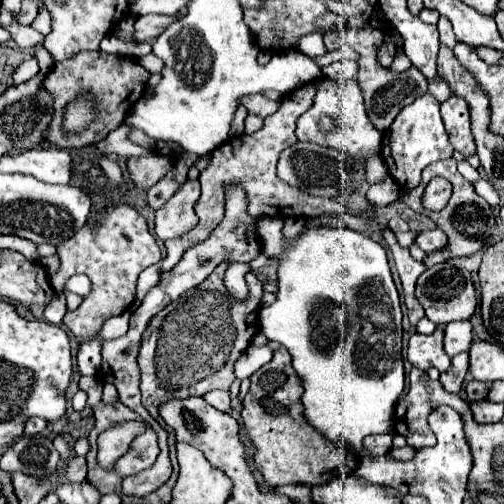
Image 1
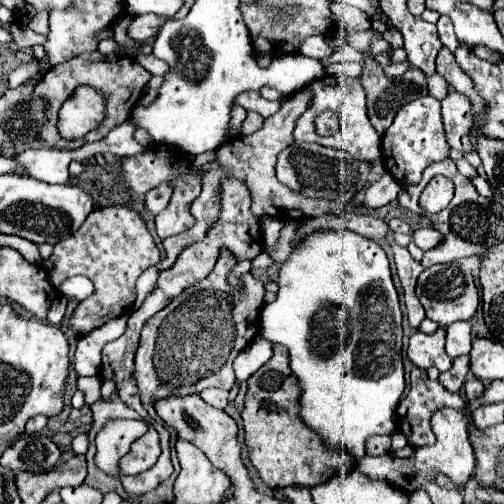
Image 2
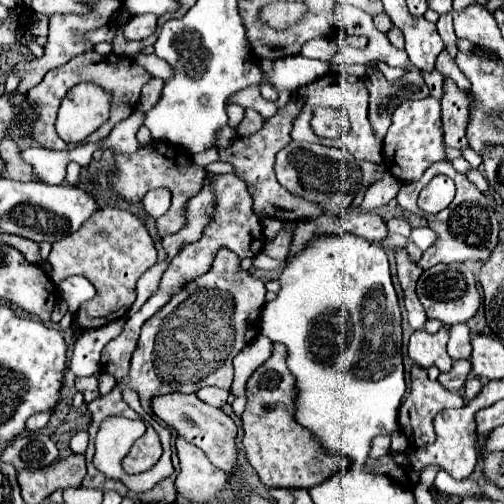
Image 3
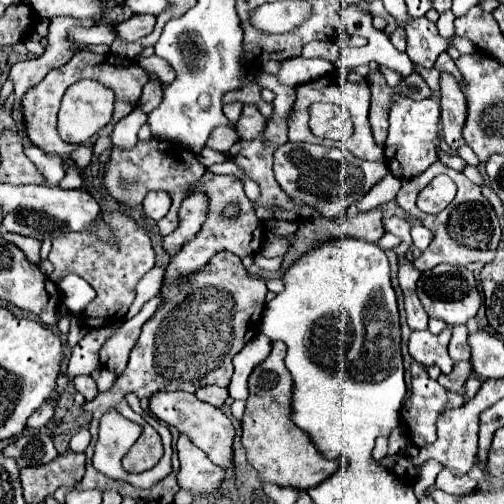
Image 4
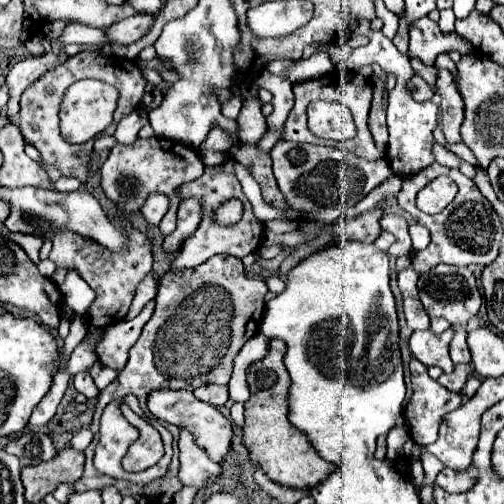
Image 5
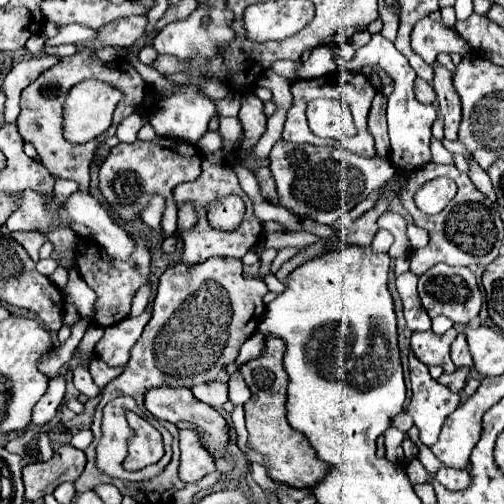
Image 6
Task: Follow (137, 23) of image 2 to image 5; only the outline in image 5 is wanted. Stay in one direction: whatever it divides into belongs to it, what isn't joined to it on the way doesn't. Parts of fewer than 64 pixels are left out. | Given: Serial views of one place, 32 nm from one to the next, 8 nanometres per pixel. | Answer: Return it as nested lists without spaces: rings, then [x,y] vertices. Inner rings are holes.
[[[136,14],[136,16],[124,18],[120,22],[114,22],[114,24],[106,26],[104,34],[106,34],[106,38],[108,38],[110,44],[128,46],[128,44],[140,40],[142,36],[146,36],[150,32],[152,22],[154,20],[148,14]]]

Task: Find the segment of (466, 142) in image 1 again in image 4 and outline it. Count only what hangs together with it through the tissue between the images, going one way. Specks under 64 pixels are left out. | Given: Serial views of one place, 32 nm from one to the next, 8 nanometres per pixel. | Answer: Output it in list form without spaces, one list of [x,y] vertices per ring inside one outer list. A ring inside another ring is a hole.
[[[440,74],[440,106],[442,106],[442,132],[448,146],[462,146],[462,126],[466,120],[466,100],[460,84],[448,74]]]

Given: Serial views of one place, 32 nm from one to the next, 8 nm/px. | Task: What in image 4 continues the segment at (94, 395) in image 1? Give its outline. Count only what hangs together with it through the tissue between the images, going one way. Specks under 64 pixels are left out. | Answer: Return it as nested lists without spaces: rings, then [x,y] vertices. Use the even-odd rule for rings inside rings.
[[[76,376],[74,386],[80,394],[84,394],[86,400],[94,400],[98,396],[98,388],[96,388],[96,382],[92,376]]]

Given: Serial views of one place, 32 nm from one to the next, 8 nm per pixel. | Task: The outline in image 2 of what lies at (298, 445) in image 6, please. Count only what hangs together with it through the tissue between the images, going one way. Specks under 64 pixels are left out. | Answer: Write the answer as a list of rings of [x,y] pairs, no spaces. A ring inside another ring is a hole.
[[[274,344],[272,358],[258,368],[248,380],[246,406],[242,410],[246,448],[252,466],[258,470],[262,482],[270,488],[304,486],[312,488],[330,480],[332,476],[345,475],[356,465],[348,454],[340,454],[324,446],[324,442],[300,422],[298,418],[300,386],[288,366],[288,350]]]

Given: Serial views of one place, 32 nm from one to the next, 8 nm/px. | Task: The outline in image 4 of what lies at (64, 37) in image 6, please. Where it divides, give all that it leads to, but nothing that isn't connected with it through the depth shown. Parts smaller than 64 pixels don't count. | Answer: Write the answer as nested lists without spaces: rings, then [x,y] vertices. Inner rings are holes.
[[[94,26],[91,28],[73,27],[69,33],[69,39],[85,45],[106,44],[111,45],[115,39],[111,26]]]

